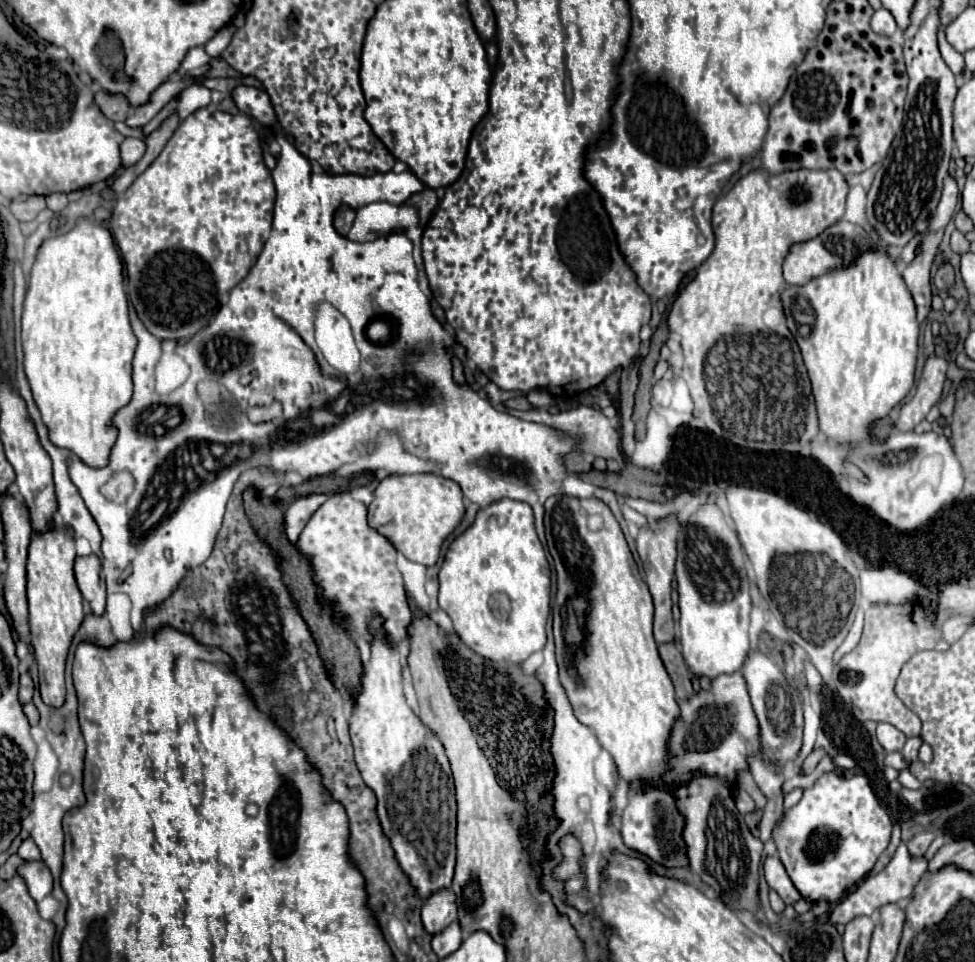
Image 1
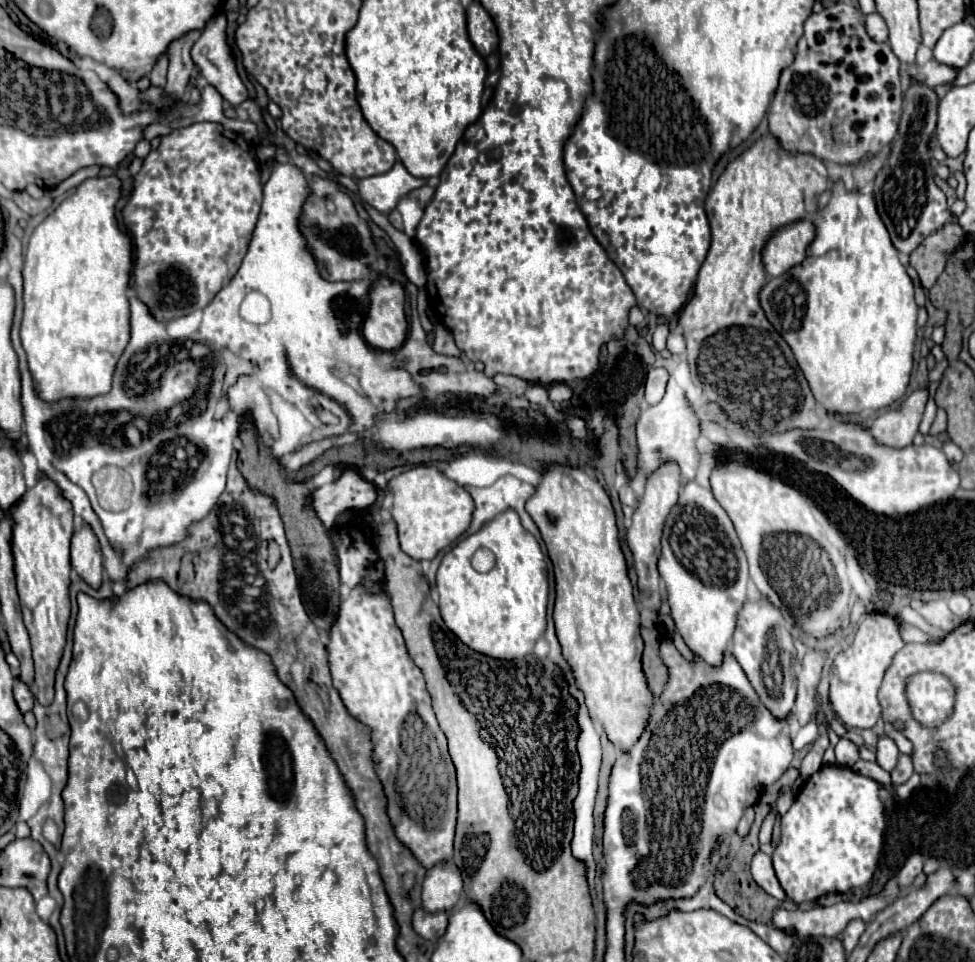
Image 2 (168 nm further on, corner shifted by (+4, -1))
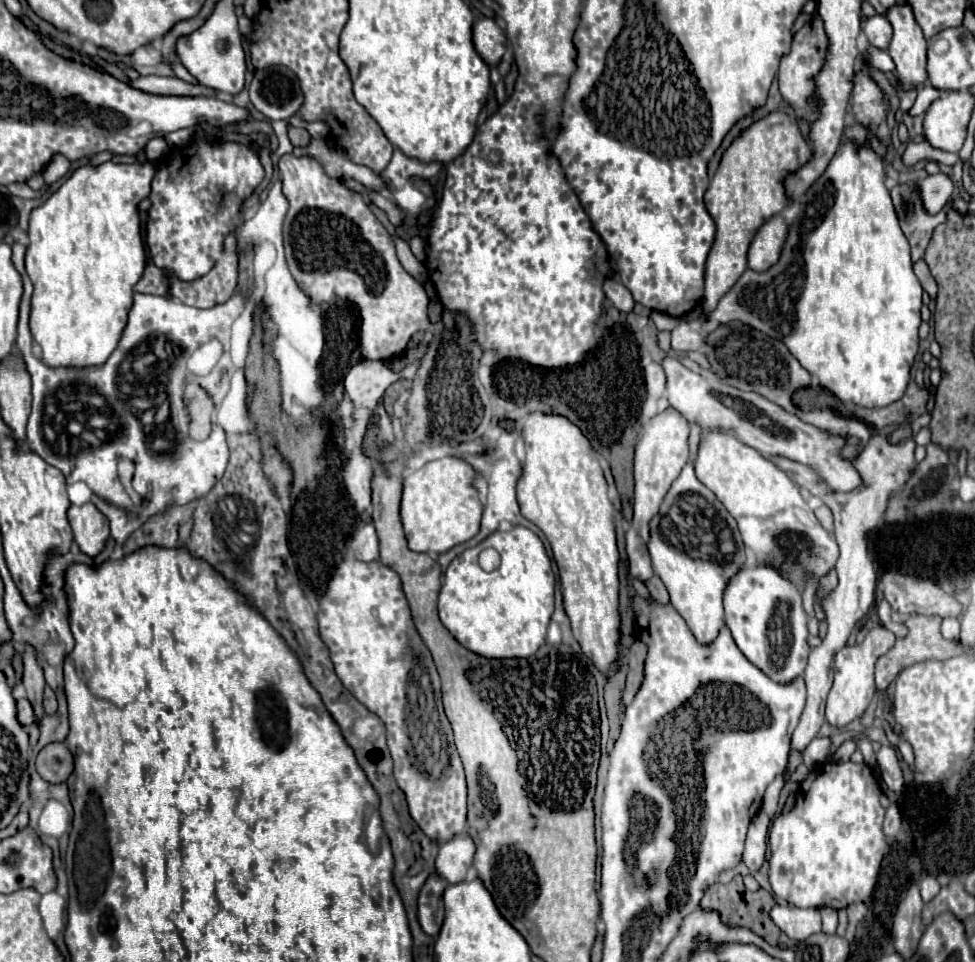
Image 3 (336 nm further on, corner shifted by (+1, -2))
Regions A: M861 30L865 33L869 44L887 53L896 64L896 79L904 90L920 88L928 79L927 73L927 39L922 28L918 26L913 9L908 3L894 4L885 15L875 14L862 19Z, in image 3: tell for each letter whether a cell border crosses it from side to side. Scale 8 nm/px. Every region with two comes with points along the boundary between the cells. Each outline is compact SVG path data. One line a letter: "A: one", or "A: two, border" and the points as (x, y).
A: two, border (885, 15), (885, 18), (892, 27), (892, 35), (887, 49)

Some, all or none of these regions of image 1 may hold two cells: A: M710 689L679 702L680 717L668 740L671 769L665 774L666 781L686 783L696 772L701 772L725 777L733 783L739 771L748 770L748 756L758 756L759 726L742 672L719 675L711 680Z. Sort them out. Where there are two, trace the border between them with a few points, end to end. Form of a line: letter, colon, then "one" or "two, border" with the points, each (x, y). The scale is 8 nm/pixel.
A: one

